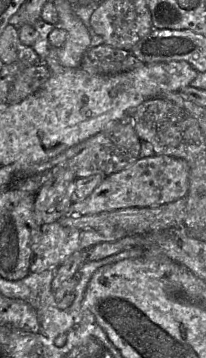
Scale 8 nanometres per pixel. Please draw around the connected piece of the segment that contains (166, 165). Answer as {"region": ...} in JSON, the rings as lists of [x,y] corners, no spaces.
{"region":[[[156,154],[141,157],[125,169],[106,176],[85,199],[76,200],[71,214],[88,215],[128,207],[152,207],[186,197],[189,190],[189,166],[183,159]]]}

